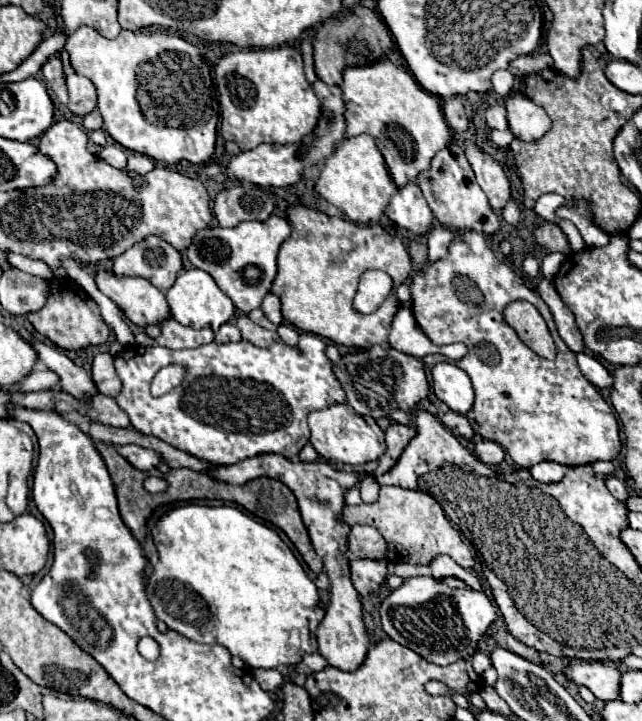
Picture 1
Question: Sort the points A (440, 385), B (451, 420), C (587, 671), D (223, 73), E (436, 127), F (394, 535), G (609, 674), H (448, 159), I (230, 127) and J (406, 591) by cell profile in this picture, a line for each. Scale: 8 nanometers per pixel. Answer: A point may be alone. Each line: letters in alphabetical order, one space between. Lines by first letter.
A
B
C G
D I
E
F
H
J

